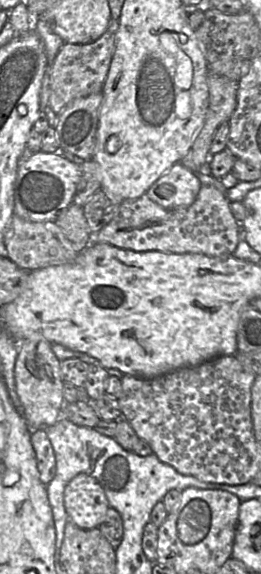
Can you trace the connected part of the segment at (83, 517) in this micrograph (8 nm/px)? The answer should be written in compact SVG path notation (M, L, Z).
M78 474L66 485L64 506L69 521L84 530L97 528L110 507L101 485L87 474Z

